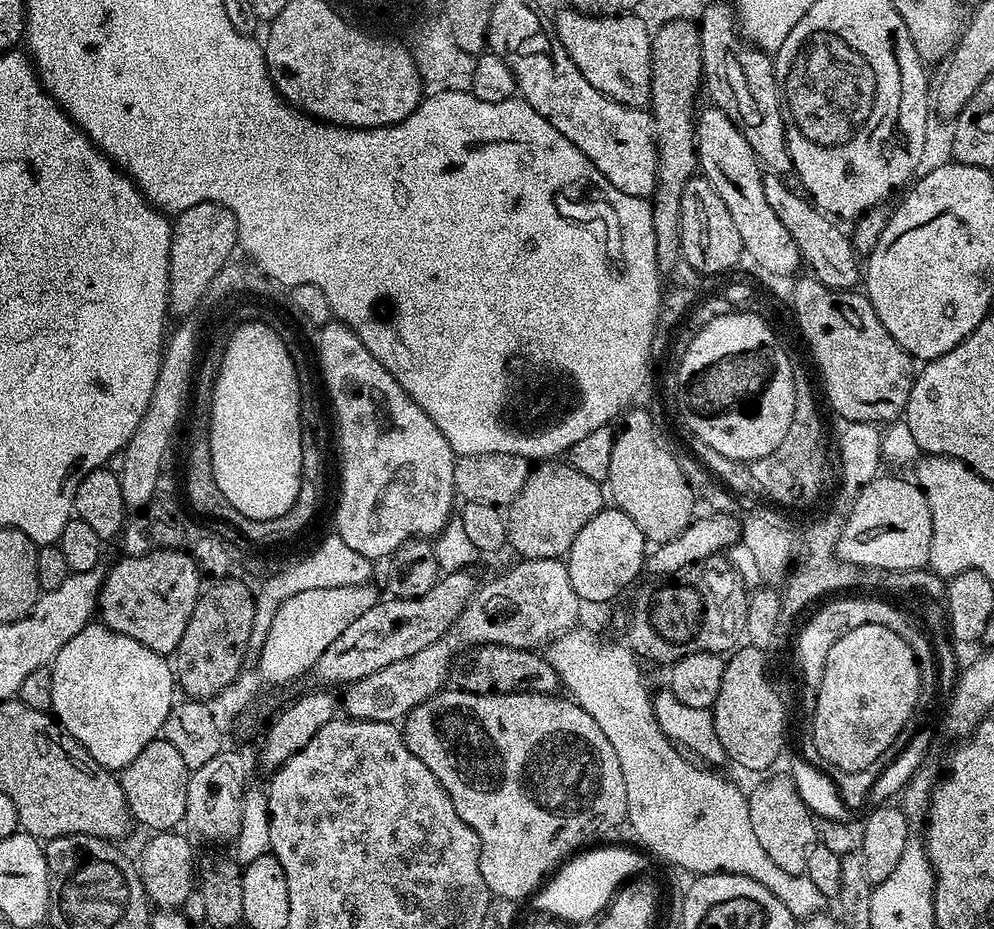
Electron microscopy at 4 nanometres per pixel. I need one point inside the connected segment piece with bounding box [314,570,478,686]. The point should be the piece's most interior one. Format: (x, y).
(392, 629)

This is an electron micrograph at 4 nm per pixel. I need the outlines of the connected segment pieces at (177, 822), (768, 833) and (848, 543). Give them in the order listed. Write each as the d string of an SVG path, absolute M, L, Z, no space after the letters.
M157 738L144 747L142 754L134 758L119 773L120 786L131 812L131 819L136 824L145 824L153 833L171 832L179 829L186 814L187 782L190 770L182 762L182 754L170 746L170 742Z
M791 775L771 776L764 778L769 780L762 781L753 792L747 793L750 827L762 845L762 850L766 850L766 858L771 858L780 869L786 870L786 874L802 876L806 870L806 861L810 859L810 850L814 850L818 842L817 821L802 800Z
M880 474L861 489L836 543L836 554L841 560L863 568L895 572L923 568L928 564L932 537L930 506L920 485L908 480Z

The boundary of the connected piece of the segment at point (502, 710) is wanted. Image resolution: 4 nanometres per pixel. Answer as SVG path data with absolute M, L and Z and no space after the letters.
M459 690L448 691L437 692L404 717L402 721L404 745L412 751L414 758L422 758L422 762L426 762L426 770L430 770L434 778L438 778L450 802L454 802L458 818L462 818L462 822L466 822L466 826L470 826L474 834L478 834L480 869L489 893L517 902L523 901L523 896L531 897L545 883L549 873L557 866L563 865L571 854L579 853L582 846L595 845L596 836L604 836L627 821L626 782L622 782L622 766L618 766L618 754L614 754L614 746L610 746L610 741L606 739L606 734L602 734L598 722L594 722L594 718L590 718L590 714L586 714L586 710L582 710L582 706L578 706L575 700L565 698L563 695L546 692L491 692L487 696Z

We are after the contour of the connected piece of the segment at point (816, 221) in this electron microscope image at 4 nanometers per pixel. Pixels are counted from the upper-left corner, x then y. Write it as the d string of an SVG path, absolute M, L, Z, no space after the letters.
M765 175L766 202L770 202L770 206L774 206L774 214L778 214L782 226L786 226L786 230L790 230L803 263L812 267L809 268L811 275L821 280L827 288L855 289L862 280L862 264L861 261L860 264L856 261L858 251L852 244L851 235L847 231L843 232L839 228L841 225L831 215L821 212L811 199L805 198L799 191L797 191L798 193L791 192L780 180L783 179L779 175Z

